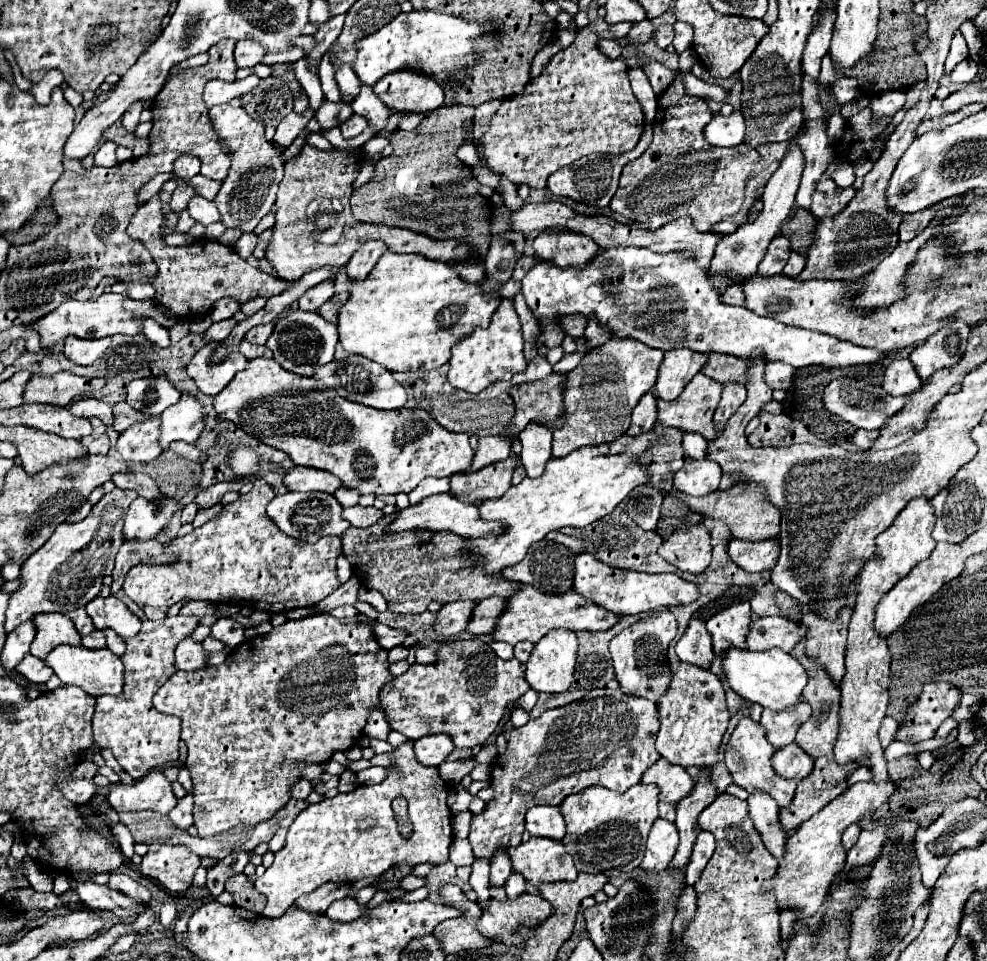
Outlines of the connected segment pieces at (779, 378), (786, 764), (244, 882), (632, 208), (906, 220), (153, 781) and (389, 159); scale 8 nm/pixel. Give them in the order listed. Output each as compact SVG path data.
M771 360L767 362L765 366L765 382L775 390L775 388L781 388L781 390L787 390L791 386L791 378L795 374L795 368L781 362L781 360Z
M795 742L779 748L773 754L771 764L779 776L789 778L789 780L801 780L805 774L809 774L813 770L811 758Z
M237 874L231 876L225 884L225 890L229 894L233 894L235 898L235 906L241 906L245 910L251 910L255 914L261 914L261 910L265 908L265 896L261 896L255 888L253 882L245 876L245 874Z
M687 48L679 56L677 78L659 96L657 116L653 122L653 142L641 158L623 166L619 188L609 204L611 210L649 230L679 216L691 216L697 230L711 230L715 222L739 212L749 174L763 160L763 156L747 144L739 144L735 148L707 144L703 128L713 114L707 102L703 98L689 96L683 84L685 74L689 74L697 62L699 58L693 48Z
M953 196L953 198L941 200L941 202L933 204L933 206L927 206L925 210L919 210L919 212L913 212L913 214L903 216L903 222L901 222L901 226L899 226L899 240L901 240L901 242L907 242L907 240L915 238L923 228L929 226L929 222L931 222L931 218L935 216L937 210L941 210L941 208L945 208L945 206L951 206L951 204L953 204L953 206L961 204L961 196Z
M153 770L145 778L129 784L113 784L102 775L95 775L93 782L100 787L109 786L107 800L117 812L127 810L155 810L161 814L169 814L169 810L177 804L177 796L171 790L171 782L163 776L163 772Z
M441 106L441 110L431 112L417 132L403 132L397 130L391 134L389 142L393 144L393 154L379 158L375 164L375 176L353 190L351 194L351 212L353 218L359 222L373 222L385 226L401 226L415 230L419 234L431 236L435 240L459 238L459 236L487 236L491 238L489 224L491 224L491 204L483 198L477 188L479 184L471 176L471 168L463 164L455 152L463 142L463 120L471 118L475 108L469 106Z

